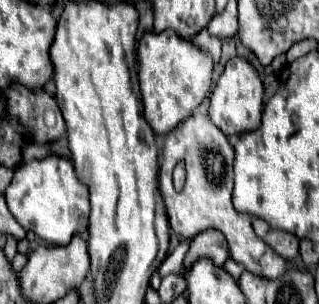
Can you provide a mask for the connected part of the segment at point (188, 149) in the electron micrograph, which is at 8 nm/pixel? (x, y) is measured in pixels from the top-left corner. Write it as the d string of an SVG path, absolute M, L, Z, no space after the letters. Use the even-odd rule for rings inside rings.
M201 114L189 116L181 126L167 134L163 146L163 162L161 162L161 176L159 176L161 198L165 202L165 210L169 216L169 226L179 238L193 238L203 230L217 228L225 234L231 250L231 258L245 266L247 272L257 274L267 280L283 278L289 270L291 262L281 258L273 252L261 238L255 234L251 216L241 214L231 204L233 192L233 146L229 144L227 136L207 118ZM185 160L187 164L187 182L181 192L175 192L171 182L171 170L175 162Z

